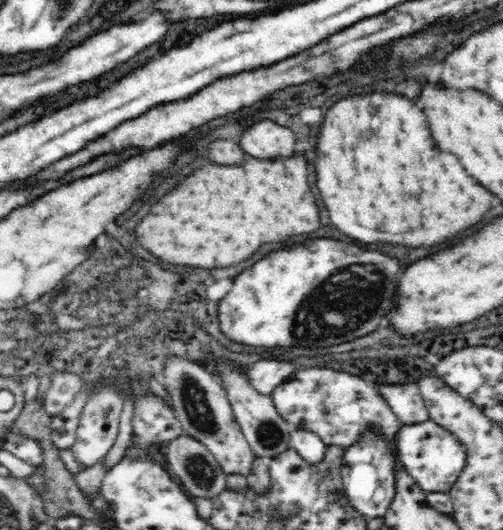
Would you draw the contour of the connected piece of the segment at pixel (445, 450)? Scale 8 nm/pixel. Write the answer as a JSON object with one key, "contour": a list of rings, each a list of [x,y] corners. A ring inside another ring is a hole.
{"contour":[[[430,418],[419,424],[402,424],[398,436],[395,436],[394,450],[399,453],[399,460],[407,473],[426,492],[447,493],[466,466],[465,447],[446,428]]]}

